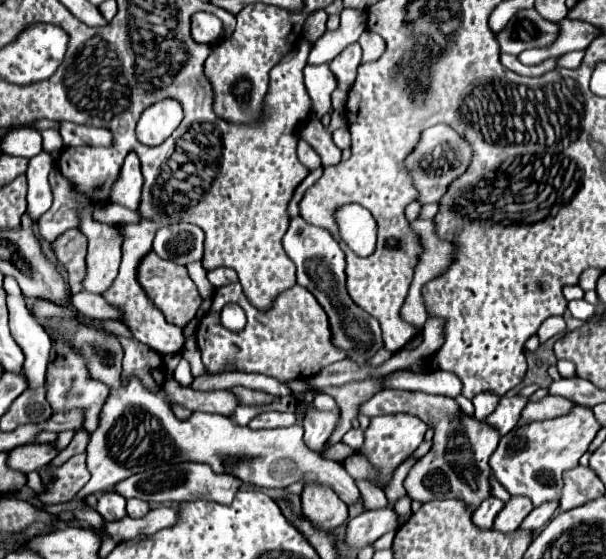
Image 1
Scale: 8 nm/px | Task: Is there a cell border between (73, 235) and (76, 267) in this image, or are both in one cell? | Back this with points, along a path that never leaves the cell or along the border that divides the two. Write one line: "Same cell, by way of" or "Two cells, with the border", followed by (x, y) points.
Same cell, by way of (80, 250)

